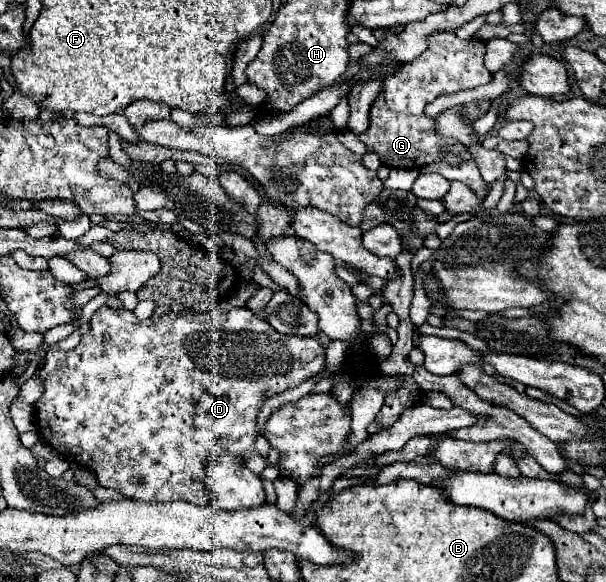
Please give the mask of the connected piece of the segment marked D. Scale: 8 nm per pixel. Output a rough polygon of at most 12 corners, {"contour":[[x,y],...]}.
{"contour":[[100,307],[38,369],[74,481],[200,501],[326,369],[250,309]]}

